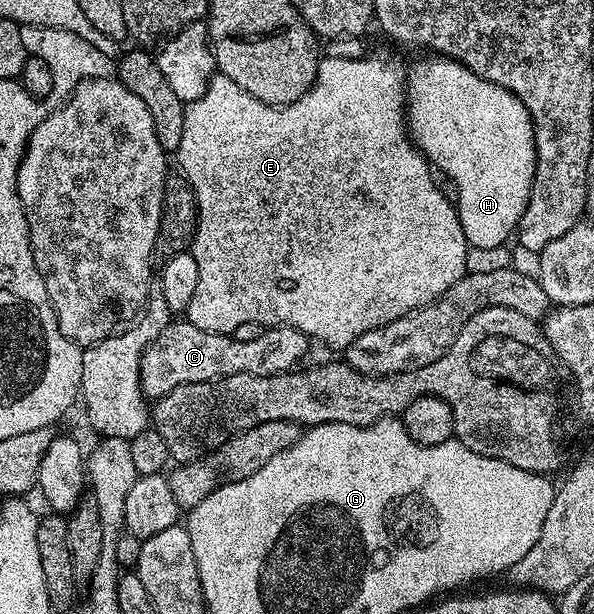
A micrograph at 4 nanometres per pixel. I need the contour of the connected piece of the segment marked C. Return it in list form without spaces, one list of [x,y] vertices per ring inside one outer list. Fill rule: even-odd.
[[[186,320],[169,321],[168,326],[148,346],[140,365],[140,388],[148,400],[161,398],[182,384],[215,382],[217,378],[235,374],[271,376],[291,371],[292,366],[308,350],[310,339],[293,326],[270,326],[261,329],[257,338],[243,342],[232,334],[215,334],[194,328]]]

